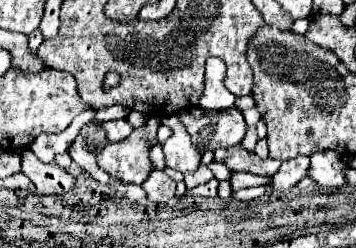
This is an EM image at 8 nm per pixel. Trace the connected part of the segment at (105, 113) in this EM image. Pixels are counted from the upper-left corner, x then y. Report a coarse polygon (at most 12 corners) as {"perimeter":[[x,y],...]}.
{"perimeter":[[100,108],[96,110],[96,120],[108,122],[124,114],[126,108]]}

